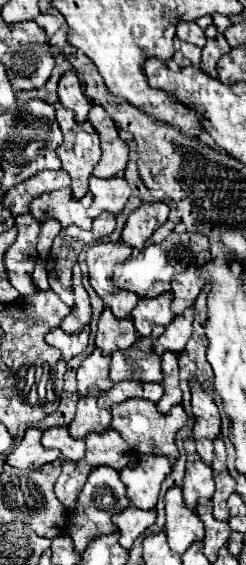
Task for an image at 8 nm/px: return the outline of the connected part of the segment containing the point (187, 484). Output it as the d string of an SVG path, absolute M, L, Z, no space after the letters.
M193 436L185 438L185 452L187 452L187 468L185 468L185 478L183 478L183 498L185 504L195 510L195 504L199 498L211 498L215 492L213 484L213 470L211 466L205 466L201 462L199 454L195 452L195 442Z

